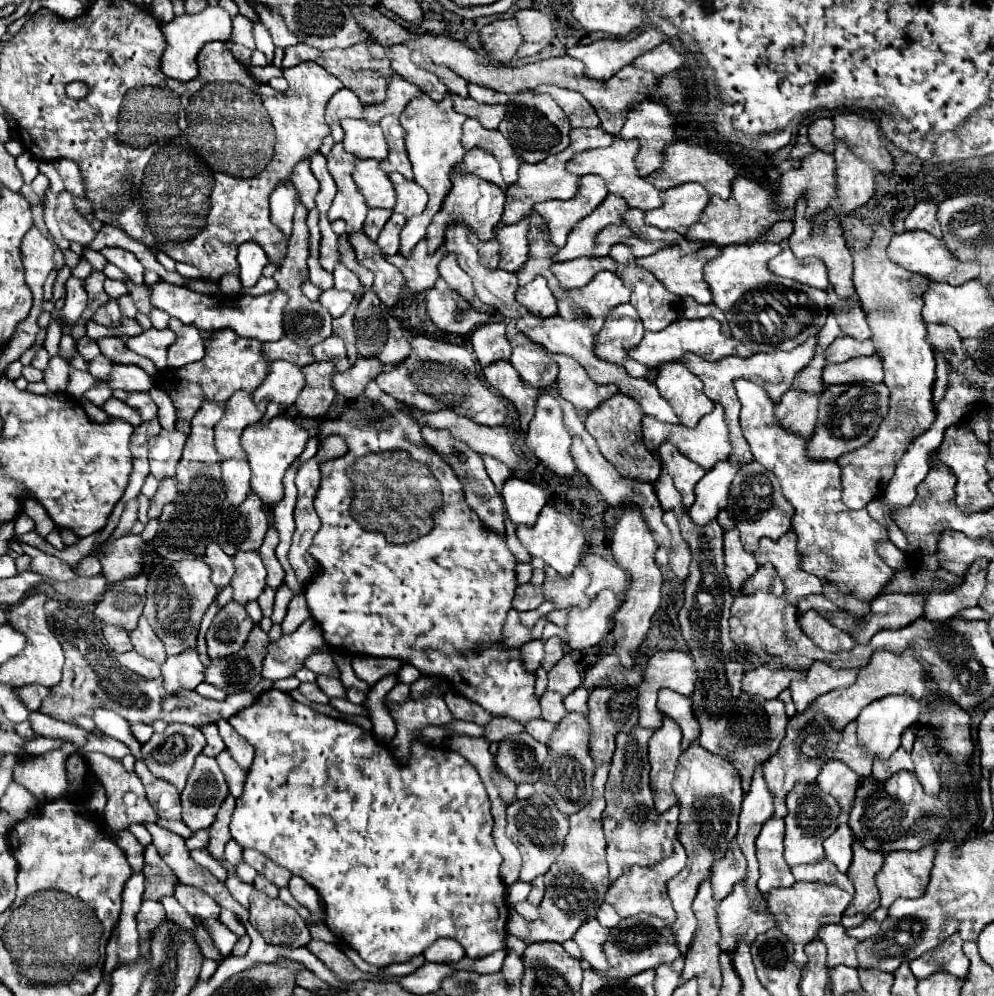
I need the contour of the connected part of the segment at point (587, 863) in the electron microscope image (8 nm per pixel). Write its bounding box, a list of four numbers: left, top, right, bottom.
[527,763,609,943]

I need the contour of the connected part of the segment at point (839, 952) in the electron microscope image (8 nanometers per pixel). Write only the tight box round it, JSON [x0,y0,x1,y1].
[819,925,859,967]

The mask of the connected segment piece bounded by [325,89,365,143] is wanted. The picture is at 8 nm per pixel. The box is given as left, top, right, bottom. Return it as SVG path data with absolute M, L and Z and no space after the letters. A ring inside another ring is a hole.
M341 89L341 91L337 91L337 93L331 97L331 101L329 101L329 105L327 105L325 117L327 117L329 123L331 123L331 121L337 121L337 143L343 141L343 129L341 129L339 121L341 121L343 117L363 119L363 109L365 109L365 105L363 105L363 103L357 99L357 95L355 95L353 91L349 91L349 89Z

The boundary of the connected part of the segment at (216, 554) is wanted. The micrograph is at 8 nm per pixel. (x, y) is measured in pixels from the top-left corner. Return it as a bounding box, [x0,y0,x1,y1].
[203,543,233,589]

